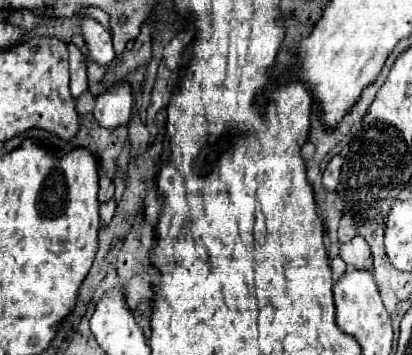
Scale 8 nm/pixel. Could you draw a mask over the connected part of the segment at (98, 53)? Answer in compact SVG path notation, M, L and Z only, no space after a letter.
M87 18L83 22L83 36L91 54L93 62L99 62L101 66L107 66L115 60L113 44L111 44L111 34L93 18Z

